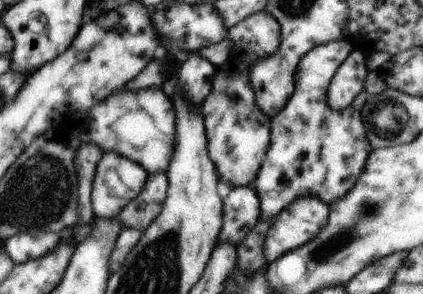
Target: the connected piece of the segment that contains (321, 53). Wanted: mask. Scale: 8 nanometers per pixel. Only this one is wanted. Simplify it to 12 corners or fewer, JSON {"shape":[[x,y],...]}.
{"shape":[[346,38],[300,60],[252,183],[260,218],[332,204],[374,148],[360,110],[327,104]]}

